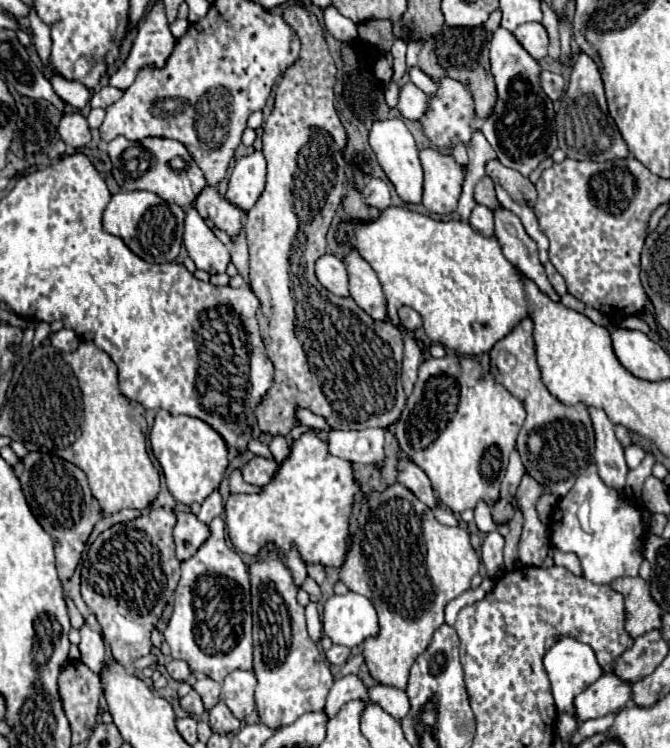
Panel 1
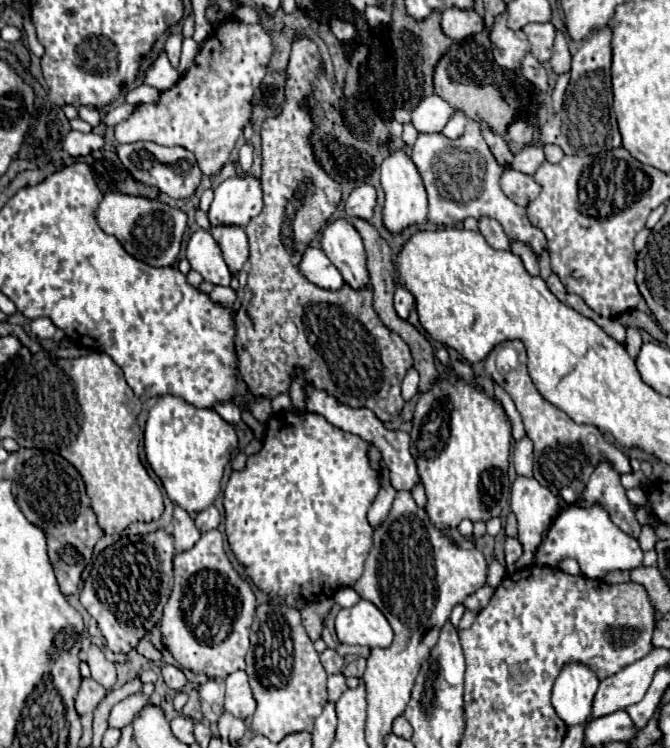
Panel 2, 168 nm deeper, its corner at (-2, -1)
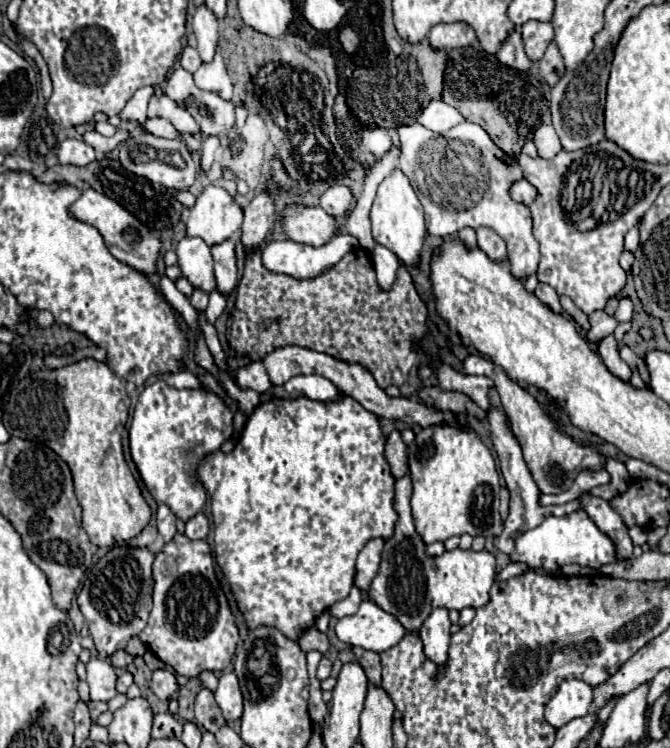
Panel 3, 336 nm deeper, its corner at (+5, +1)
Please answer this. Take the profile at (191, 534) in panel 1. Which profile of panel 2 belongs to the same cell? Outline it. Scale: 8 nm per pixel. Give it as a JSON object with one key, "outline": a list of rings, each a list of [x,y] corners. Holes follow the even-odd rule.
{"outline":[[[174,506],[174,514],[172,514],[172,538],[174,538],[174,548],[176,552],[184,552],[190,550],[198,540],[200,540],[200,532],[194,526],[194,520],[190,518],[190,514],[186,510],[182,510],[180,506]]]}

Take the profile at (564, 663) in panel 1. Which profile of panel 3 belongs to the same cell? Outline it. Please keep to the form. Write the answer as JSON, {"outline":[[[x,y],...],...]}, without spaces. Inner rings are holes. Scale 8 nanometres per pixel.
{"outline":[[[577,678],[563,680],[553,698],[545,706],[545,720],[551,726],[561,728],[569,720],[585,716],[591,708],[591,700],[593,700],[593,690],[589,684]]]}

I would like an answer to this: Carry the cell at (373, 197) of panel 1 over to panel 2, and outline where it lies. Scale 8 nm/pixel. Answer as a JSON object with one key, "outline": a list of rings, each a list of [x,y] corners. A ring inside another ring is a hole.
{"outline":[[[362,184],[362,186],[354,188],[350,192],[348,200],[344,202],[344,214],[348,218],[368,220],[374,214],[374,206],[376,206],[376,190],[368,184]]]}

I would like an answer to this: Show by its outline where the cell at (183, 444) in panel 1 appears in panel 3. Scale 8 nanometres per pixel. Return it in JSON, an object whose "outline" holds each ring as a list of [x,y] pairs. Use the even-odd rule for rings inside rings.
{"outline":[[[157,380],[139,396],[129,428],[129,446],[133,462],[159,504],[167,504],[181,520],[193,518],[207,498],[205,486],[197,478],[201,462],[217,452],[233,434],[233,414],[209,390],[177,390]]]}

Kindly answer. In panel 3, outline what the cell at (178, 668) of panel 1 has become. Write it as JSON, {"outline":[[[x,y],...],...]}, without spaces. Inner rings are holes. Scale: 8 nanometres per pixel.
{"outline":[[[155,670],[153,678],[151,678],[151,690],[155,692],[157,698],[161,700],[169,700],[175,692],[177,692],[177,680],[175,674],[169,670]]]}

